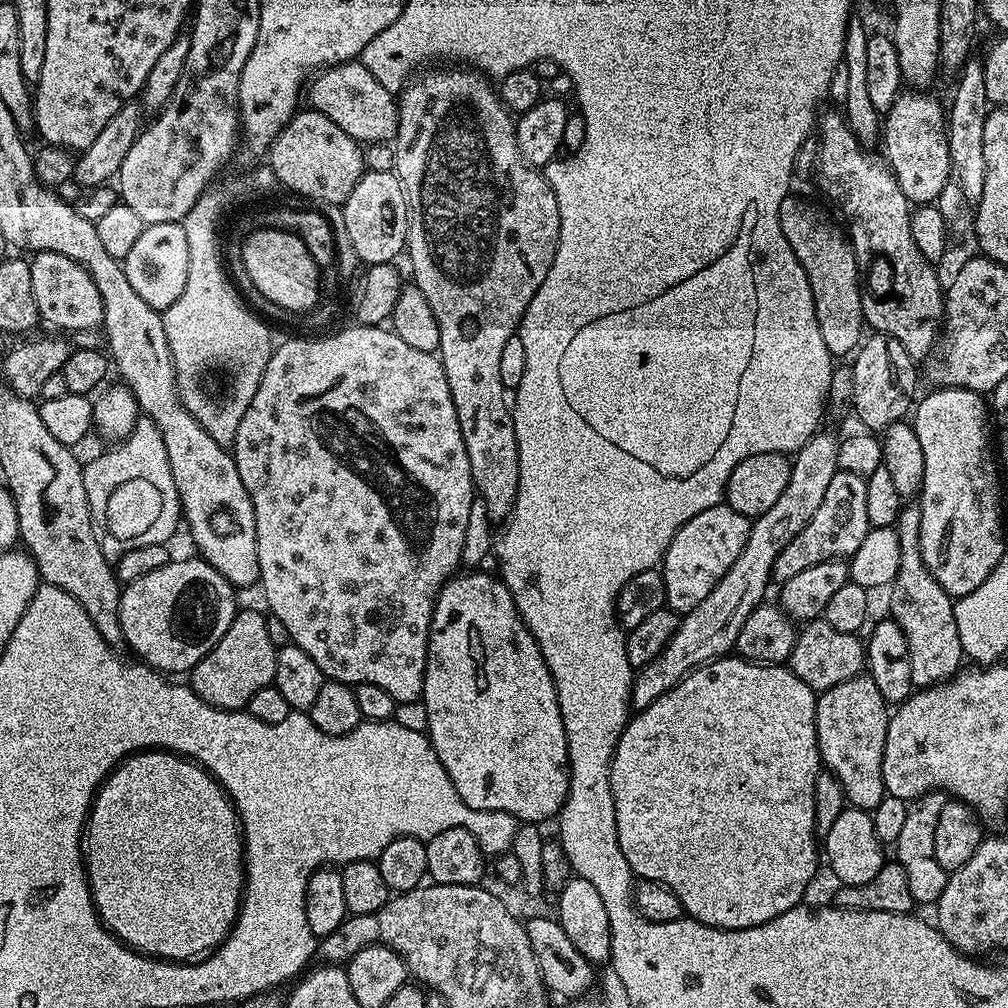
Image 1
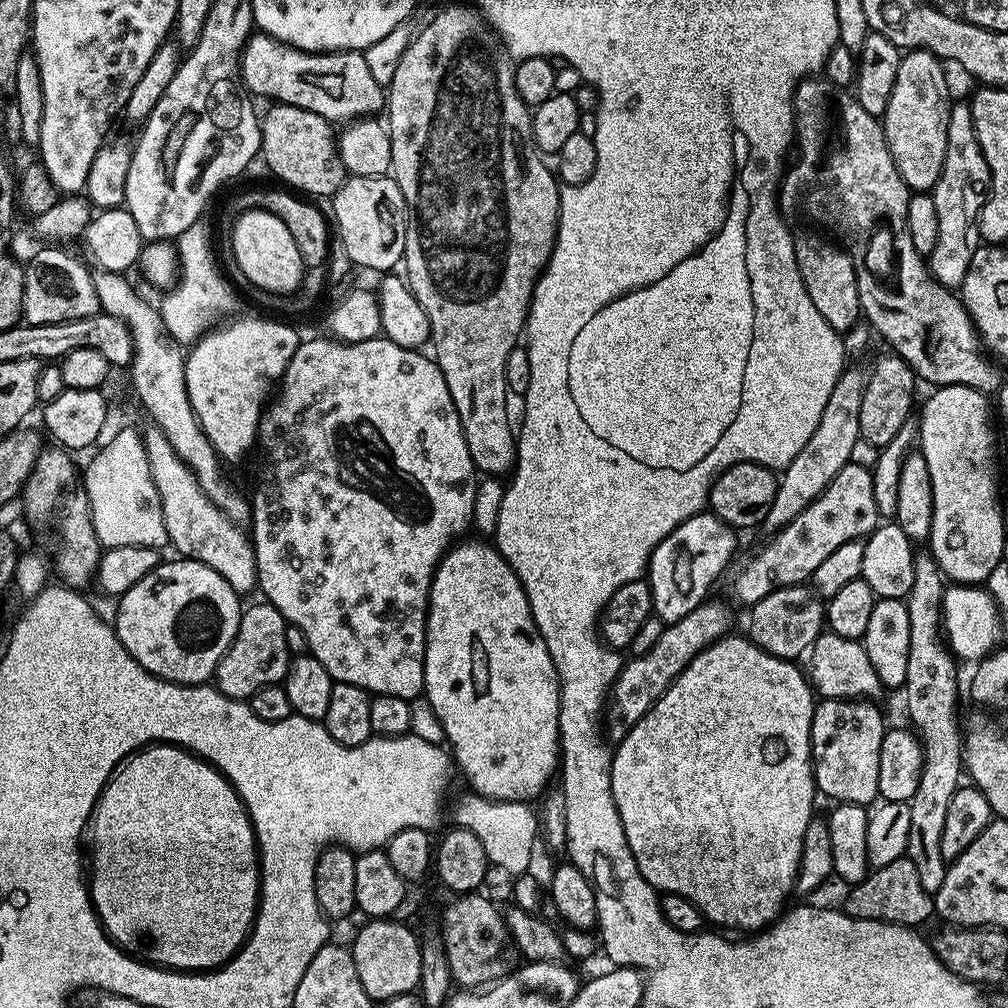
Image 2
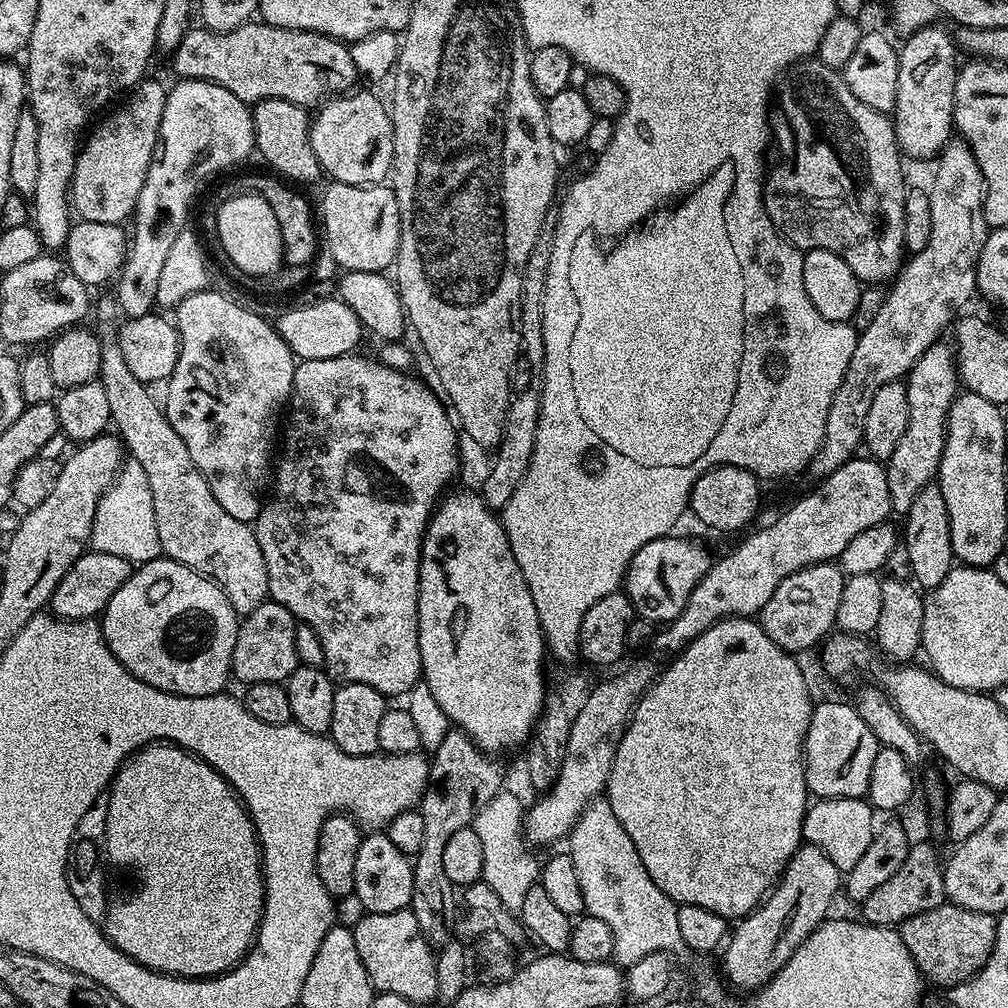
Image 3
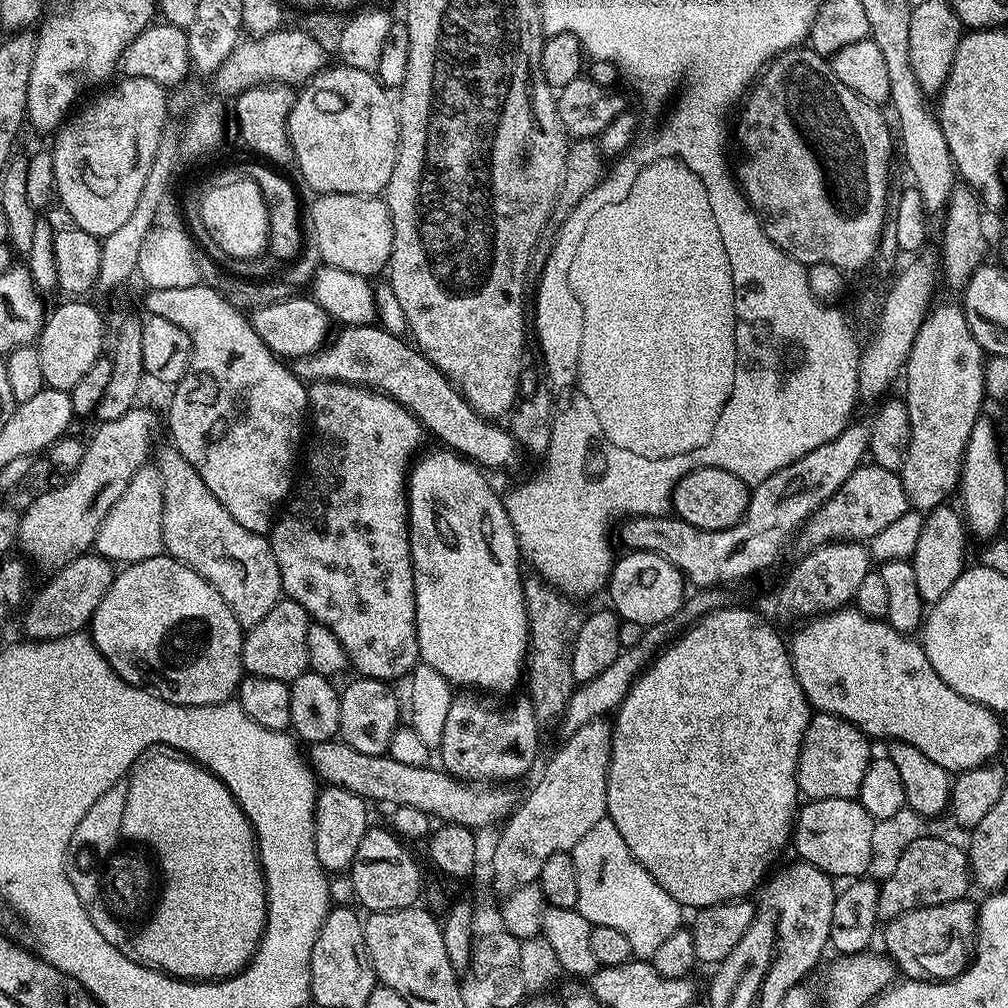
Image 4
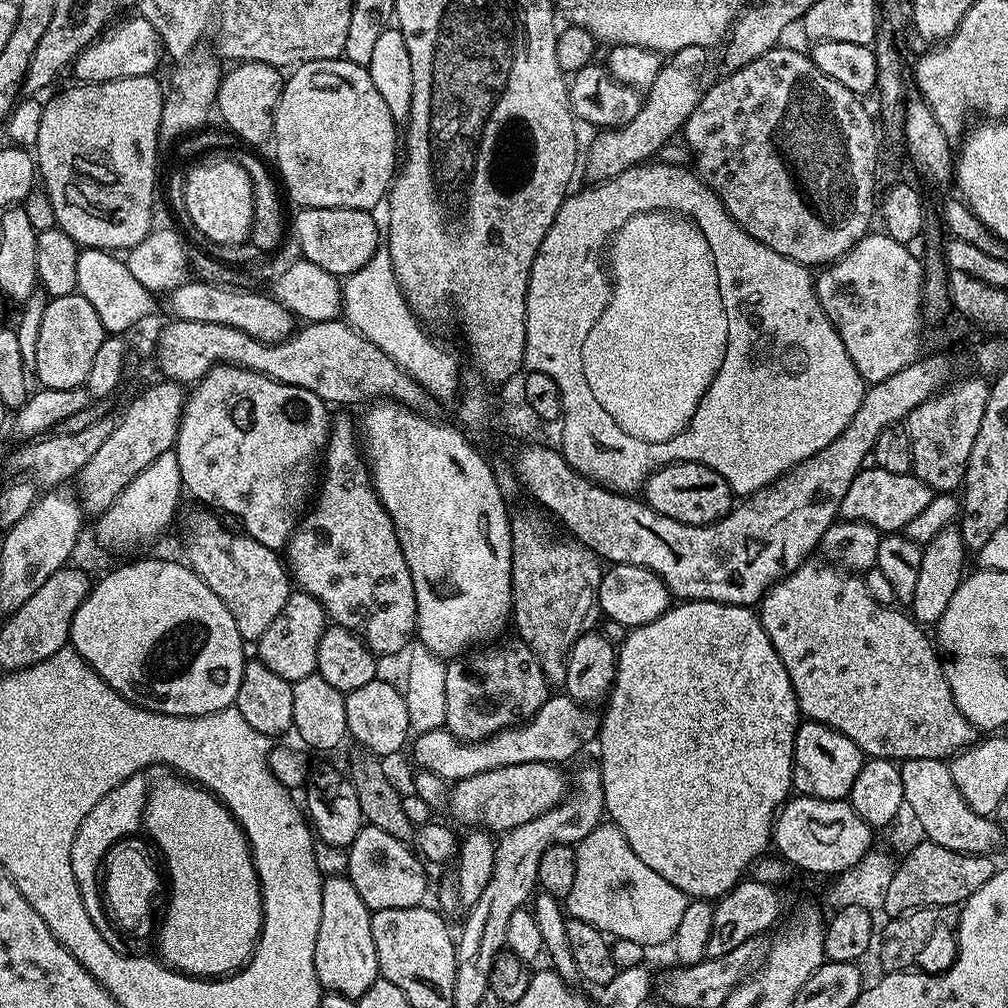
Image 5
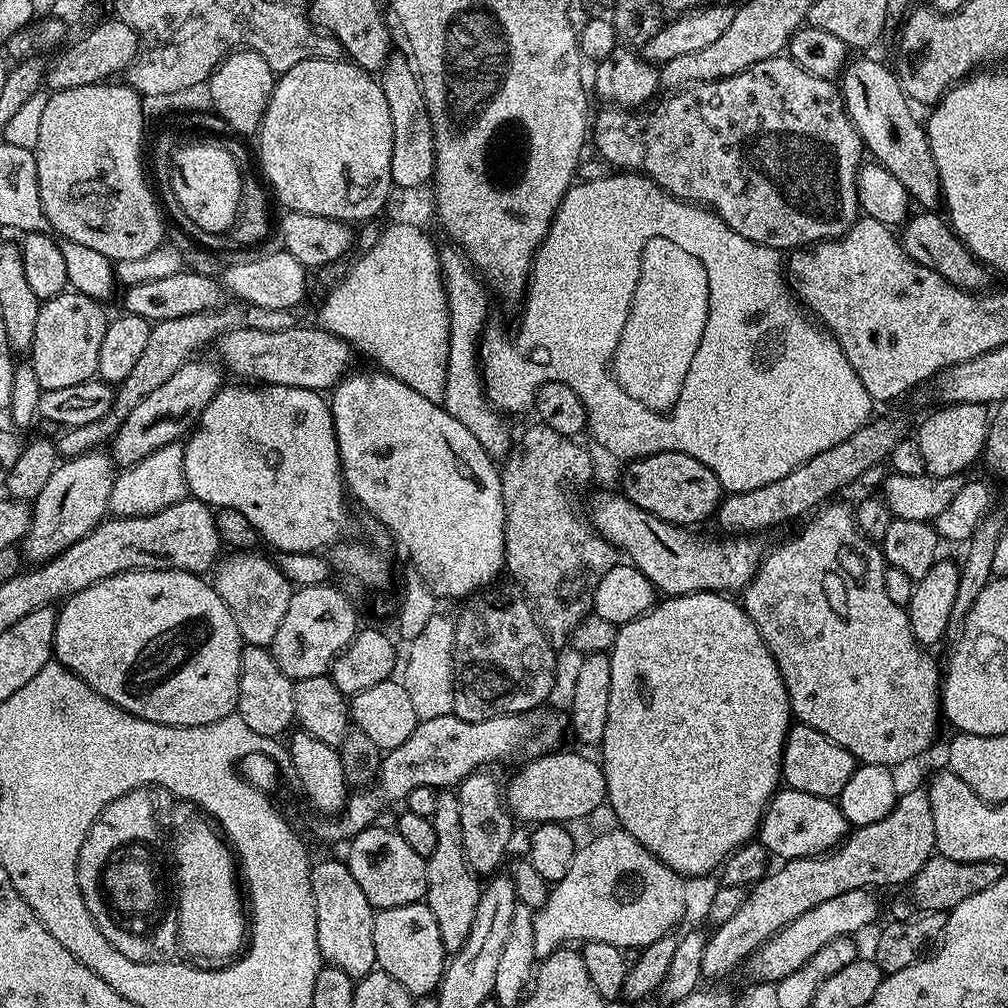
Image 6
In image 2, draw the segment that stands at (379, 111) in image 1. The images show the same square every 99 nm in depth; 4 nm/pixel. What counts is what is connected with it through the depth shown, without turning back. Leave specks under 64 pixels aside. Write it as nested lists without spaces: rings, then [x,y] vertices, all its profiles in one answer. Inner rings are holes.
[[[262,31],[249,36],[248,43],[244,45],[240,54],[240,78],[253,97],[269,96],[269,101],[298,106],[333,122],[375,117],[376,111],[379,108],[381,111],[386,104],[385,89],[374,82],[374,74],[370,74],[370,66],[366,66],[363,52],[303,52],[302,49],[291,48]]]

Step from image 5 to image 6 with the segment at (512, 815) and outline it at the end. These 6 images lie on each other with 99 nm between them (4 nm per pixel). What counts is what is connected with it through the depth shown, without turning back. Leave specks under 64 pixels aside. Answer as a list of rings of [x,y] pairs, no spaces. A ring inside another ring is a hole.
[[[553,750],[544,756],[538,756],[523,765],[524,768],[509,784],[506,784],[506,807],[517,821],[525,820],[528,826],[537,824],[564,824],[568,820],[580,820],[588,816],[599,804],[605,803],[608,791],[604,769],[588,756],[579,756],[576,752]]]

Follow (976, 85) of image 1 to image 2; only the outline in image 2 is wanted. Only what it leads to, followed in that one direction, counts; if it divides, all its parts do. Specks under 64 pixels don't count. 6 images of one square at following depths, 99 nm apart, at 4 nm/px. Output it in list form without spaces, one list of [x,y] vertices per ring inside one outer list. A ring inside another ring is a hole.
[[[953,103],[950,126],[946,126],[946,158],[942,162],[942,174],[930,193],[938,210],[938,246],[934,246],[932,255],[926,260],[932,277],[947,288],[959,289],[966,278],[966,270],[970,270],[970,258],[974,258],[974,250],[982,243],[980,207],[991,186],[990,166],[974,130],[971,107],[967,103]]]

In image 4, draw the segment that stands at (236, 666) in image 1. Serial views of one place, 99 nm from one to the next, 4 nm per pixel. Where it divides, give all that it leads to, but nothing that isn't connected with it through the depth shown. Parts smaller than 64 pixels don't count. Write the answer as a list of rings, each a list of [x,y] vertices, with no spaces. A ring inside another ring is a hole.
[[[281,598],[258,622],[258,626],[244,632],[244,645],[240,663],[243,671],[250,676],[262,678],[278,678],[289,682],[298,679],[303,672],[309,671],[308,655],[306,654],[306,630],[310,617],[305,608],[298,606],[298,602]]]

